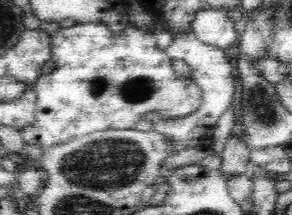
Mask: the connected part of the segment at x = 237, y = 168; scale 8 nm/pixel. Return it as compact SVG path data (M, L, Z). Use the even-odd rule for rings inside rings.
M230 136L220 156L220 174L225 179L240 175L249 177L252 173L249 153L239 136Z

